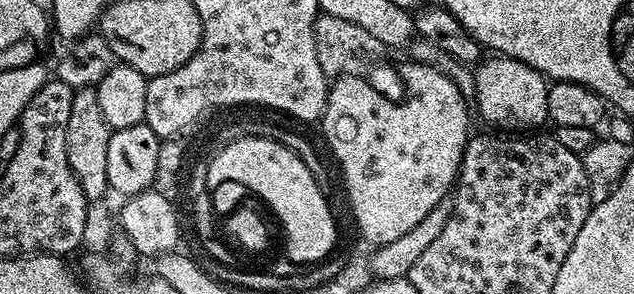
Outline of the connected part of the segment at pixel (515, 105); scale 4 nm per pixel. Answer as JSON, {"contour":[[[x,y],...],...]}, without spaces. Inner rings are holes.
{"contour":[[[492,55],[489,58],[488,60],[485,58],[475,68],[474,75],[474,103],[477,103],[483,119],[492,124],[489,126],[508,133],[534,131],[537,130],[534,128],[546,125],[549,115],[547,78],[534,71],[528,64],[512,57]]]}

